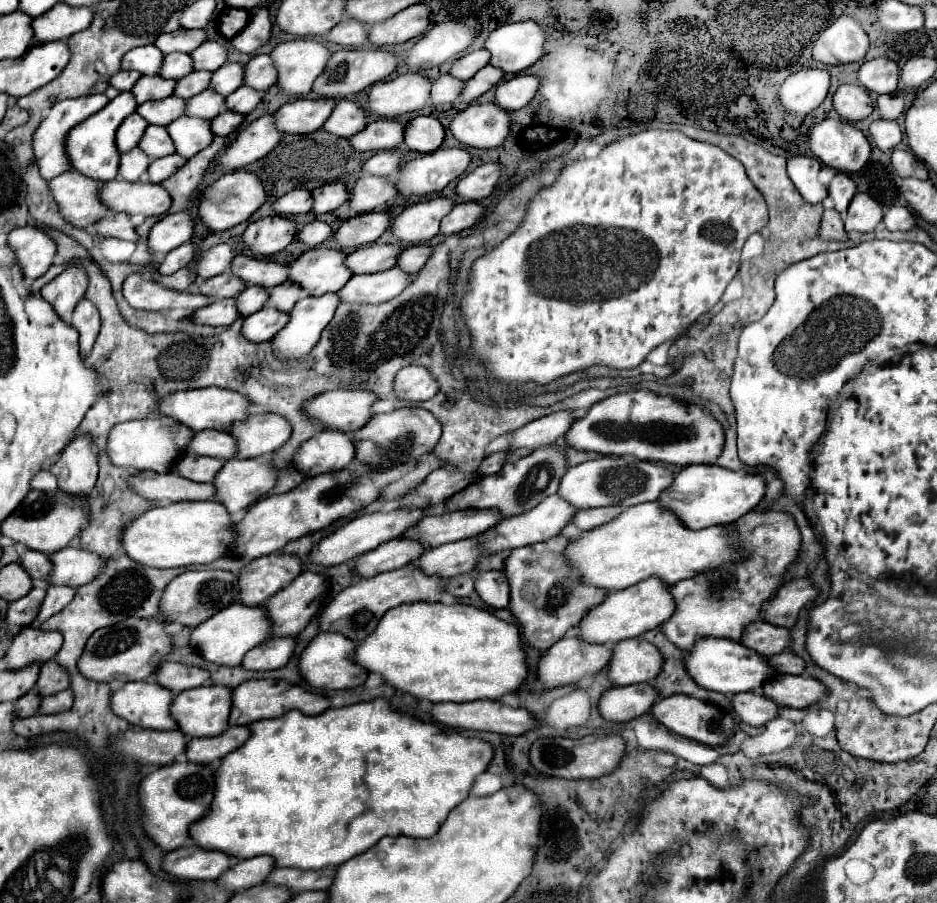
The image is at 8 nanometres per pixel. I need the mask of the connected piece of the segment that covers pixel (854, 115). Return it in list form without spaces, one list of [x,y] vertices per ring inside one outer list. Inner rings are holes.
[[[843,84],[833,94],[833,108],[845,122],[859,122],[873,112],[871,96],[861,86]]]

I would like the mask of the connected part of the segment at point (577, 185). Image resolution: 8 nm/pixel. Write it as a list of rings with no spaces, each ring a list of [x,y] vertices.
[[[645,130],[639,134],[621,136],[603,146],[597,158],[585,158],[567,164],[553,186],[541,188],[531,198],[521,226],[499,246],[473,262],[467,278],[467,290],[461,300],[461,316],[471,334],[467,358],[477,360],[485,368],[485,376],[491,382],[505,384],[507,388],[519,388],[525,382],[535,382],[539,386],[551,384],[567,374],[585,372],[591,366],[609,366],[615,370],[635,368],[653,348],[683,336],[699,316],[703,316],[721,300],[727,284],[739,270],[739,256],[745,240],[751,234],[763,230],[767,220],[769,216],[763,194],[747,178],[743,164],[723,152],[719,146],[691,140],[677,130]]]

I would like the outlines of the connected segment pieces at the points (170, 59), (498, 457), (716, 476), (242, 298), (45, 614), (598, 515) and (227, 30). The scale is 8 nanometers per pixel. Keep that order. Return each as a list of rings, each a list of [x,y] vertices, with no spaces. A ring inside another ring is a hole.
[[[173,52],[173,54],[167,54],[167,56],[163,58],[159,76],[161,76],[161,78],[179,80],[179,78],[187,76],[189,72],[193,72],[191,56],[189,56],[189,54],[181,54],[181,52]]]
[[[501,450],[501,452],[497,452],[497,454],[491,454],[491,456],[487,456],[487,458],[483,458],[483,462],[481,462],[481,466],[477,468],[477,472],[481,474],[481,476],[487,476],[487,474],[495,474],[497,470],[501,470],[501,466],[503,466],[503,462],[507,460],[507,452],[505,450]]]
[[[691,464],[681,468],[671,486],[661,492],[659,504],[673,512],[683,526],[691,530],[729,524],[751,512],[765,494],[765,478],[761,474],[745,474],[733,472],[721,466],[707,466],[707,464]]]
[[[247,286],[243,294],[237,296],[237,312],[241,318],[251,316],[253,312],[261,310],[263,304],[267,302],[267,290],[255,290],[255,286]]]
[[[49,586],[47,588],[47,596],[39,608],[39,614],[35,616],[35,620],[29,624],[33,628],[37,628],[41,622],[45,622],[47,618],[55,616],[59,610],[63,610],[71,598],[75,596],[75,588],[69,588],[69,586]]]
[[[605,506],[605,508],[589,508],[589,510],[577,510],[575,516],[571,518],[571,524],[575,528],[579,528],[581,532],[597,528],[605,522],[609,522],[611,518],[615,518],[621,510],[617,506]]]
[[[223,8],[217,18],[217,24],[219,32],[229,40],[239,34],[239,30],[243,30],[243,26],[247,24],[247,12],[239,8]]]

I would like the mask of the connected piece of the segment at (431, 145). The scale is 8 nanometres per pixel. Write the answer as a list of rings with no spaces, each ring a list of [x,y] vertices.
[[[417,116],[405,124],[403,146],[415,152],[433,152],[441,146],[445,138],[445,130],[439,120],[431,116]]]

